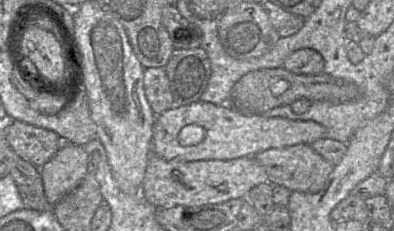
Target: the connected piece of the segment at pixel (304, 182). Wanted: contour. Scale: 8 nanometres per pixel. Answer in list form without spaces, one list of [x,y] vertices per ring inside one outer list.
[[[297,144],[284,148],[272,148],[253,156],[265,169],[268,182],[281,185],[292,191],[317,193],[325,185],[334,165],[318,154],[311,145]]]

